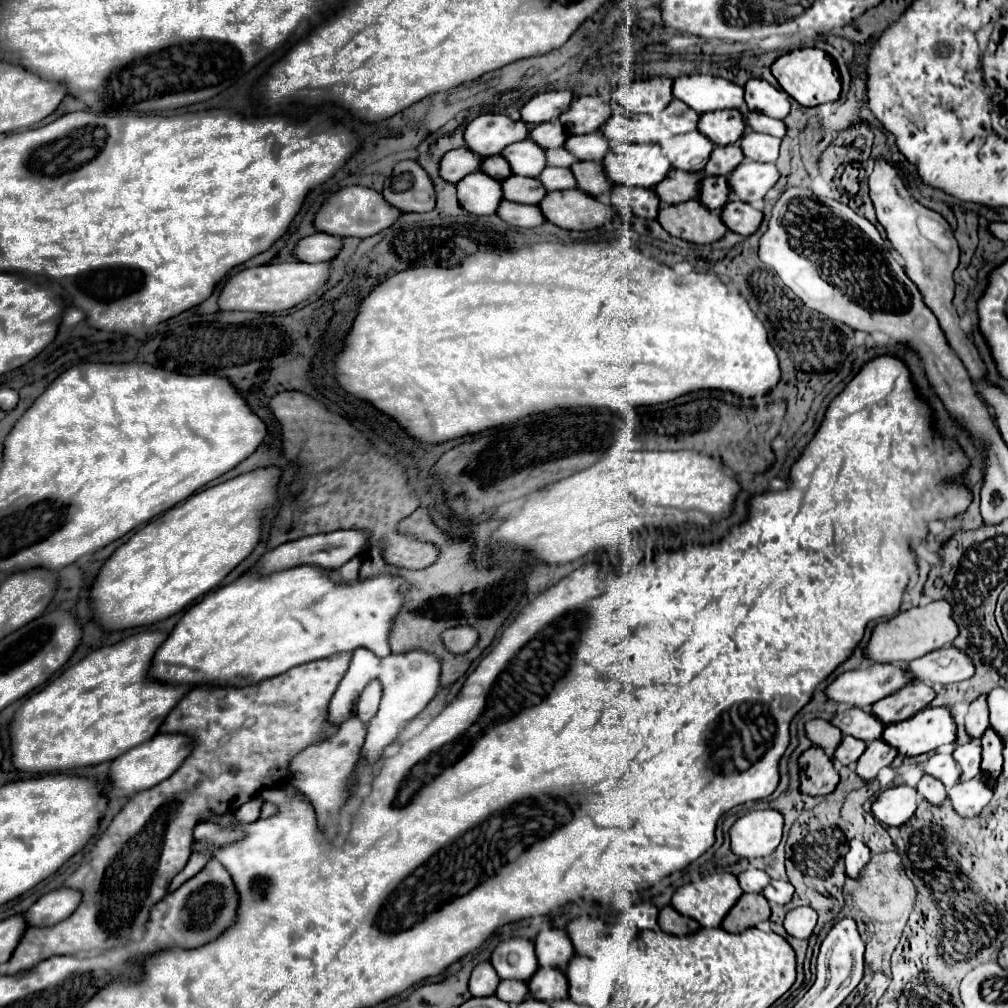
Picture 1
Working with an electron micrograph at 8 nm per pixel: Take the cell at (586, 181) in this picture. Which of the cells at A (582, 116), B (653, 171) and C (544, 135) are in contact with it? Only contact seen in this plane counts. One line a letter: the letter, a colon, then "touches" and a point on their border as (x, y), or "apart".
A: apart
B: touches (605, 173)
C: apart

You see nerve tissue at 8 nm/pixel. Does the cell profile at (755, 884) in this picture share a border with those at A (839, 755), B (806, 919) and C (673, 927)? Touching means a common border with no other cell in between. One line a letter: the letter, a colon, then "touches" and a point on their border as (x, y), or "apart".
A: apart
B: apart
C: apart

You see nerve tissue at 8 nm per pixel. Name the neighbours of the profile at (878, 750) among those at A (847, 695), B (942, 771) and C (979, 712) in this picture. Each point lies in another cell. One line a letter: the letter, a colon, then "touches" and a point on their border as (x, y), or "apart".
A: apart
B: apart
C: apart

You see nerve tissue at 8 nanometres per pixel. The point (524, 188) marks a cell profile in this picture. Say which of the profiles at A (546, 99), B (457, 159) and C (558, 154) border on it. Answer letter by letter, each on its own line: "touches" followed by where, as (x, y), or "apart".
A: apart
B: apart
C: apart

